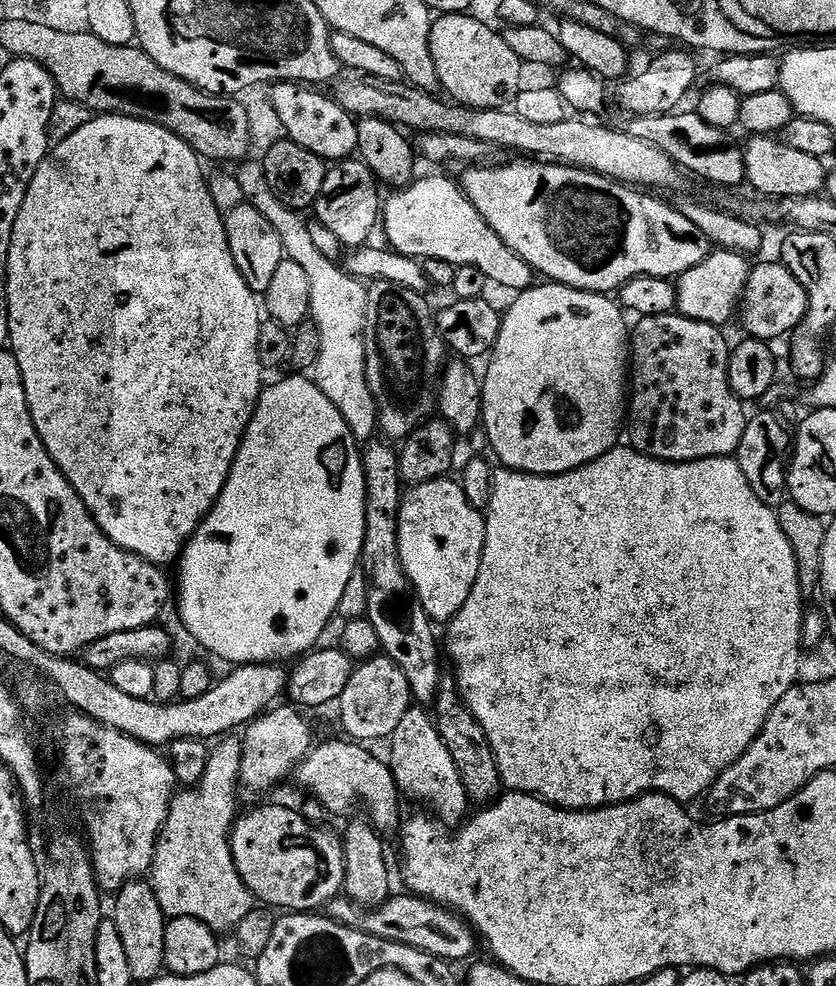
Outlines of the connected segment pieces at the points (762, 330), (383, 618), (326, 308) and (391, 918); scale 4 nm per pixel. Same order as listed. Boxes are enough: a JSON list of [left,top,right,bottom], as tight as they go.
[[738,263,808,342],[362,438,442,706],[236,159,379,442],[326,894,478,962]]

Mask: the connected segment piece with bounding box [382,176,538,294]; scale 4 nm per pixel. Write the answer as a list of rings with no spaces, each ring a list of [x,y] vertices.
[[[428,176],[426,178],[419,177],[415,179],[408,186],[397,189],[392,192],[392,196],[388,199],[385,199],[385,202],[382,206],[382,228],[385,228],[386,234],[391,243],[389,245],[400,253],[408,253],[412,256],[417,256],[419,259],[427,260],[438,260],[440,262],[446,262],[452,264],[451,266],[455,267],[473,267],[481,276],[484,277],[485,281],[491,282],[492,280],[496,284],[501,284],[504,288],[509,288],[512,291],[512,294],[519,294],[524,292],[526,289],[533,287],[537,283],[538,273],[529,266],[518,254],[514,254],[514,250],[510,250],[510,246],[506,246],[506,242],[502,242],[502,238],[498,238],[498,234],[494,234],[492,227],[486,222],[486,218],[482,218],[479,214],[477,208],[472,202],[470,202],[467,195],[463,191],[463,187],[456,181],[456,183],[450,180],[446,176]]]

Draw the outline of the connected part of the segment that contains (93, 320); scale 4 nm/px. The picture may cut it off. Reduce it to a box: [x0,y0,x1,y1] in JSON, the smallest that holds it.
[8,114,262,566]

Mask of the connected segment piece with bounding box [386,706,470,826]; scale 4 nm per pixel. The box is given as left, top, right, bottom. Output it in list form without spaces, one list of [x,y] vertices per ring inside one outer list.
[[[424,706],[409,708],[406,718],[398,722],[398,730],[394,730],[390,738],[391,744],[392,753],[386,756],[386,763],[391,768],[401,793],[405,797],[413,796],[414,799],[429,804],[433,813],[441,812],[449,820],[449,825],[459,825],[469,815],[470,801],[466,786],[462,786],[458,766],[454,766],[454,758],[450,758],[450,750],[436,729],[433,713]]]

